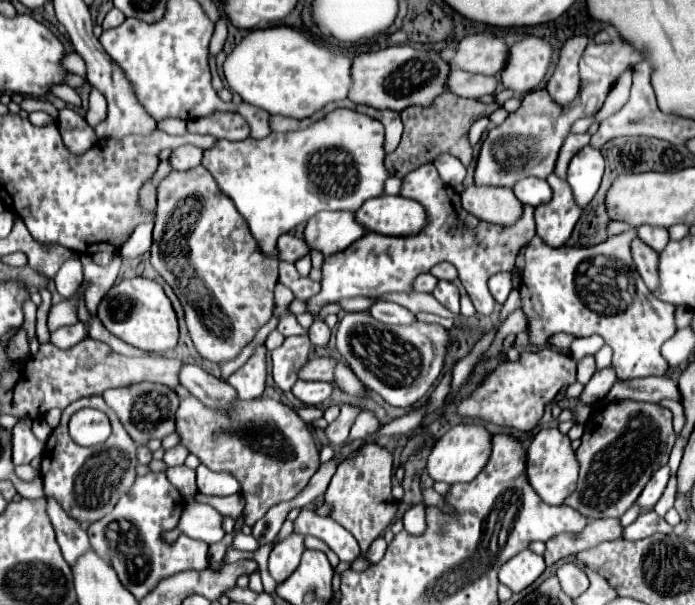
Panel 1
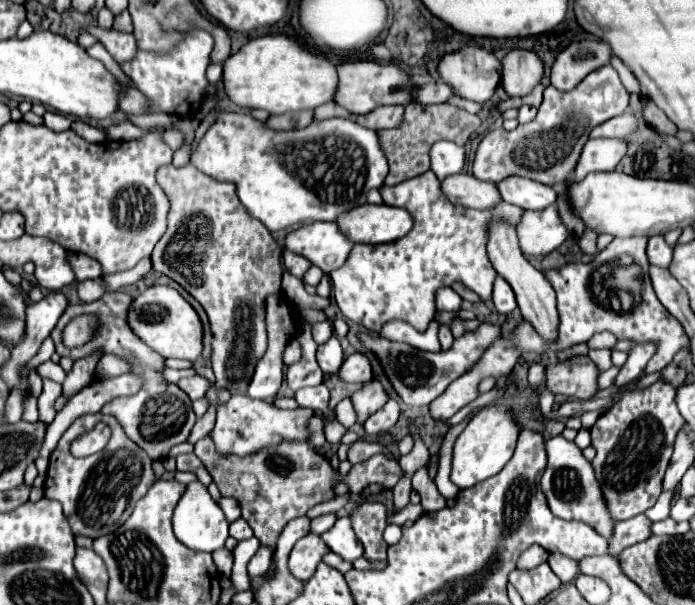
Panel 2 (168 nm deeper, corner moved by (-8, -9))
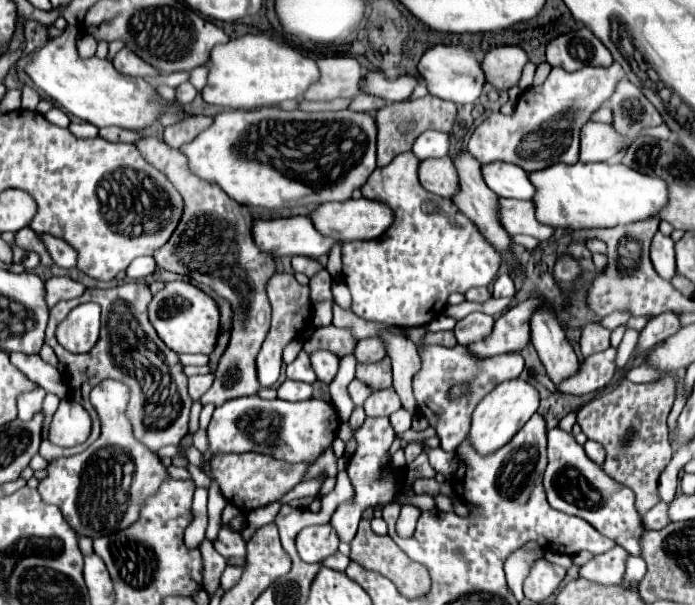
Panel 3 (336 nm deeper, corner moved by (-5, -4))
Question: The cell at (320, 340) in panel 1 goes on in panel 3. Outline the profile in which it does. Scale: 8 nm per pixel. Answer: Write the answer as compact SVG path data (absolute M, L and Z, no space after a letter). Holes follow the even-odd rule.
M317 351L317 353L311 355L311 365L313 365L313 371L317 373L319 381L331 383L335 379L335 375L337 375L339 359L329 351Z

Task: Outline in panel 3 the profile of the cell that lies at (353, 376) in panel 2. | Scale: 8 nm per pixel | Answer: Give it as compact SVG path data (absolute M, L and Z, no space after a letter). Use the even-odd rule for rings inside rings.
M361 339L355 347L355 357L359 363L375 363L385 355L385 343L381 339Z

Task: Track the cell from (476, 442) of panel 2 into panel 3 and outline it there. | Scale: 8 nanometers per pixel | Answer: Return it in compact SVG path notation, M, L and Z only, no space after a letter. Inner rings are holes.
M509 379L499 383L493 391L489 391L477 405L475 413L473 413L473 423L471 423L471 431L469 431L469 439L473 443L473 447L481 453L481 455L489 455L493 451L497 451L499 447L503 447L505 443L509 443L509 439L531 419L531 415L537 411L539 407L539 391L535 389L535 385L531 381L525 379Z

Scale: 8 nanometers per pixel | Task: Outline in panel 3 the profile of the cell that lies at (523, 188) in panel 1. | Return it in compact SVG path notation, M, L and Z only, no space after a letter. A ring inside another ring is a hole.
M487 163L481 167L485 185L499 195L499 197L513 197L513 199L531 199L535 193L535 187L529 183L527 173L513 165L513 163Z

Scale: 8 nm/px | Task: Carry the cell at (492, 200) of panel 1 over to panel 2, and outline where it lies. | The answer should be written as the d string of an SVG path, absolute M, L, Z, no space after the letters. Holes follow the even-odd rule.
M462 172L462 176L452 176L442 182L442 192L454 202L466 208L490 210L502 202L502 196L492 182L476 180L474 176Z

